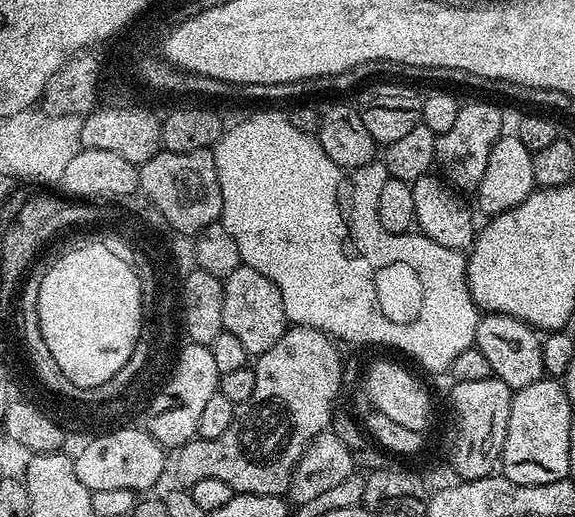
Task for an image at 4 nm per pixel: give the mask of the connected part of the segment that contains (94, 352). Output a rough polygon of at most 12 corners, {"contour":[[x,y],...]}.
{"contour":[[99,241],[39,281],[39,328],[78,387],[140,336],[142,285]]}

